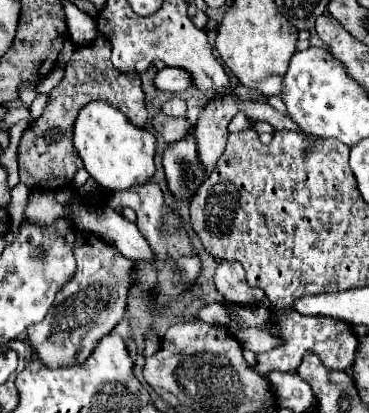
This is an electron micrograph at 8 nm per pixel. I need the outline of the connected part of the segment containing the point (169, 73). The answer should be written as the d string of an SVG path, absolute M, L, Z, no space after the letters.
M164 68L156 74L154 82L156 82L158 90L172 92L172 94L182 94L184 90L188 90L194 84L190 72L184 68Z

